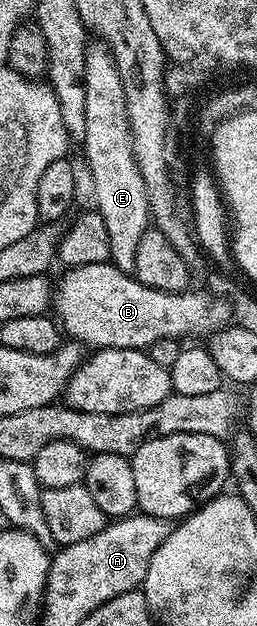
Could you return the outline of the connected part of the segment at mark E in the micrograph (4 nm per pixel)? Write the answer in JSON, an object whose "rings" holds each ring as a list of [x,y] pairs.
{"rings":[[[99,40],[89,41],[86,48],[84,83],[86,84],[86,132],[82,145],[84,145],[84,162],[88,165],[89,172],[92,173],[92,194],[96,197],[94,208],[106,224],[112,265],[118,267],[122,272],[132,274],[134,256],[138,244],[142,241],[142,232],[146,232],[150,228],[148,197],[146,196],[146,184],[142,180],[142,172],[138,172],[138,164],[134,160],[130,124],[126,116],[126,92],[122,92],[122,76],[118,76],[114,56],[108,51],[106,43]]]}

